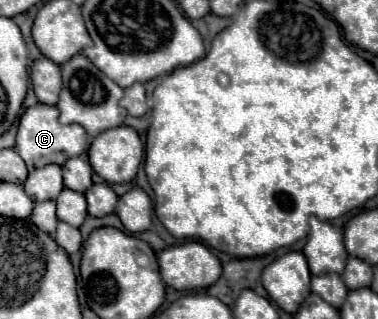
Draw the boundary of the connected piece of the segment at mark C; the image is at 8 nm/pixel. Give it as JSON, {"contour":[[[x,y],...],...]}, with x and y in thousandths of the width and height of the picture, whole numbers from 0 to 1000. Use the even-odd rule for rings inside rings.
{"contour":[[[93,329],[77,335],[56,373],[45,404],[45,480],[61,492],[71,524],[119,524],[119,517],[167,517],[188,492],[209,492],[235,461],[230,417],[214,392],[161,392],[156,386],[156,342],[135,329]]]}

